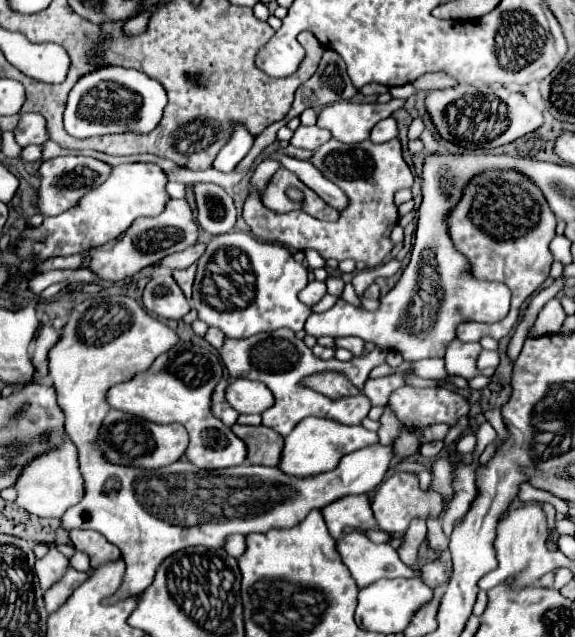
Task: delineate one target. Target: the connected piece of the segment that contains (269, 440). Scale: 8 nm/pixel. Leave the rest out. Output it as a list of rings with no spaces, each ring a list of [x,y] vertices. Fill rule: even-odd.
[[[233,424],[235,436],[247,444],[247,460],[261,466],[277,466],[283,448],[283,436],[267,426],[241,426]]]

